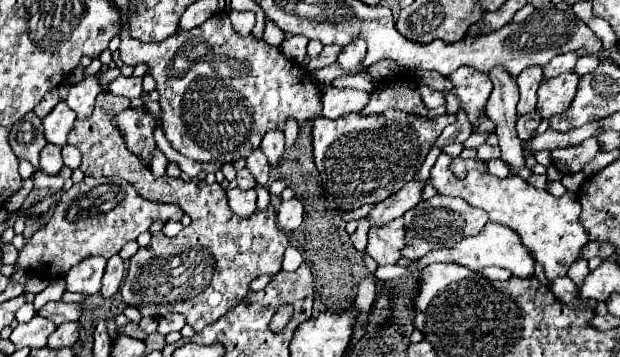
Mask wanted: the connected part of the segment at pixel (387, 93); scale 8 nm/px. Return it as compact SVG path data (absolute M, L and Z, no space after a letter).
M406 76L396 78L394 82L404 82L402 88L374 88L372 92L368 92L370 100L368 104L362 108L362 114L380 114L384 110L404 110L408 114L418 114L418 116L426 116L428 108L422 102L420 90L416 86L416 82L408 80Z

